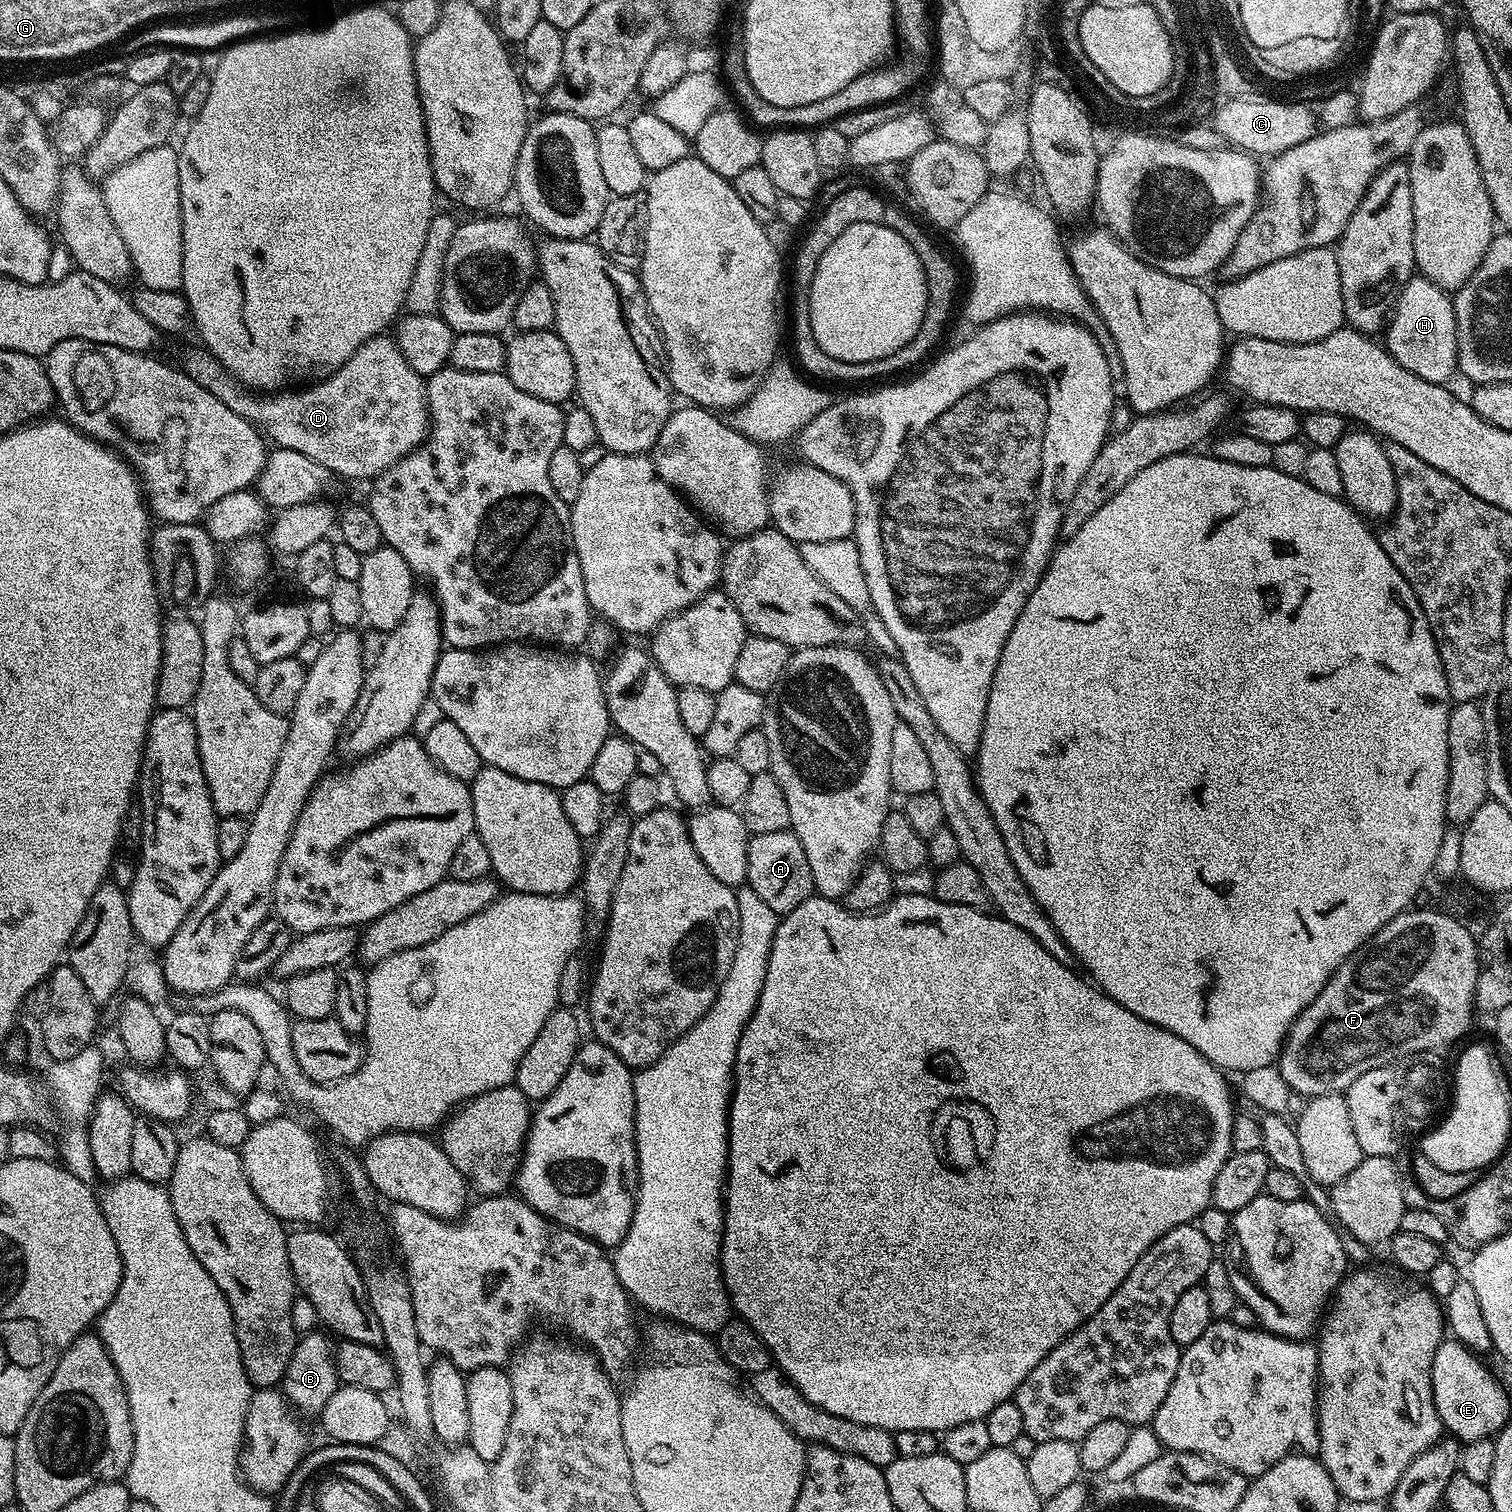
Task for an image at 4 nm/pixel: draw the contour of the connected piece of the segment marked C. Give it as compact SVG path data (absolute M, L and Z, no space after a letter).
M1245 94L1225 99L1215 109L1214 127L1217 137L1225 145L1239 148L1241 152L1257 158L1271 158L1290 150L1290 146L1298 146L1298 142L1306 142L1306 138L1316 135L1318 116L1313 109L1311 112L1304 104L1287 104L1282 98L1267 103L1259 95Z

